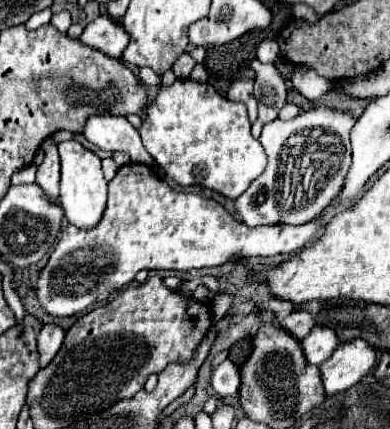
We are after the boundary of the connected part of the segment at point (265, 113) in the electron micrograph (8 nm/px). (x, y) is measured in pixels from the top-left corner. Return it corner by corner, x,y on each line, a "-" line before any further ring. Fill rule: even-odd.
253,60
251,68
255,72
255,100
259,104
259,116
253,122
253,138
259,138
261,128
267,122
273,122
279,110
285,106
285,78
275,64

